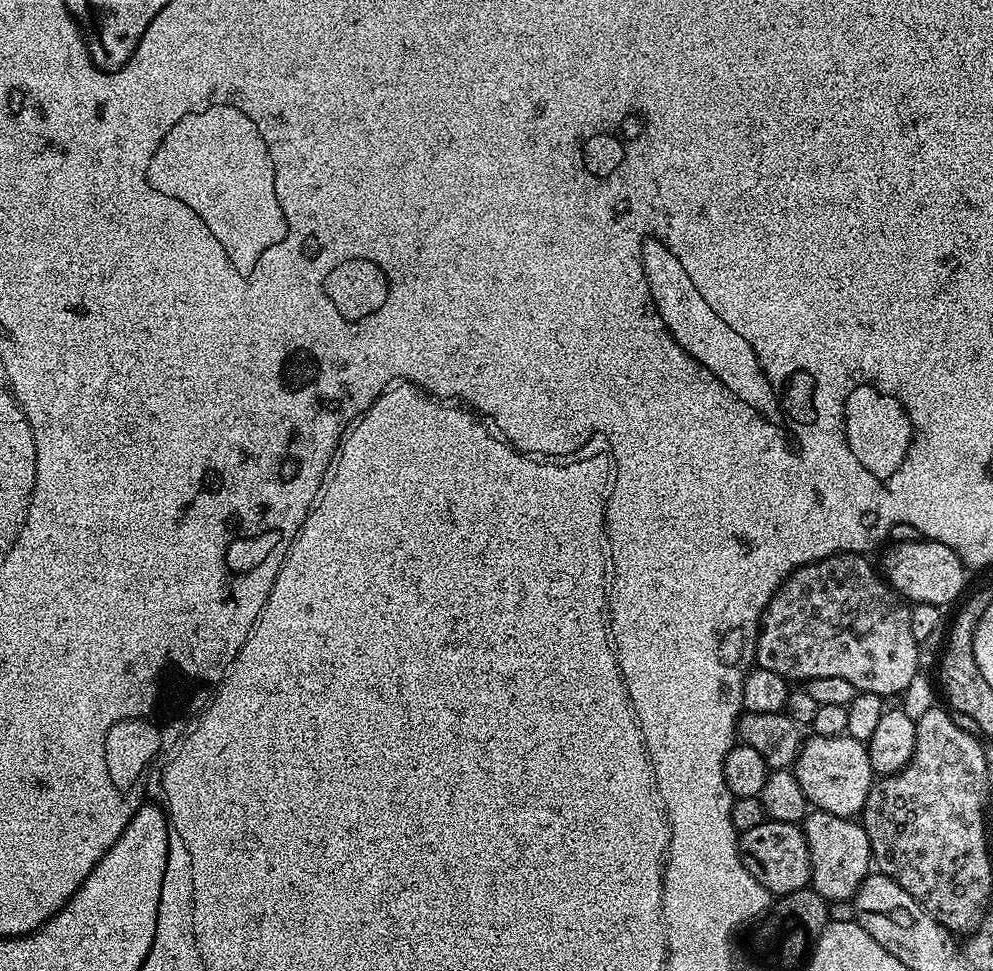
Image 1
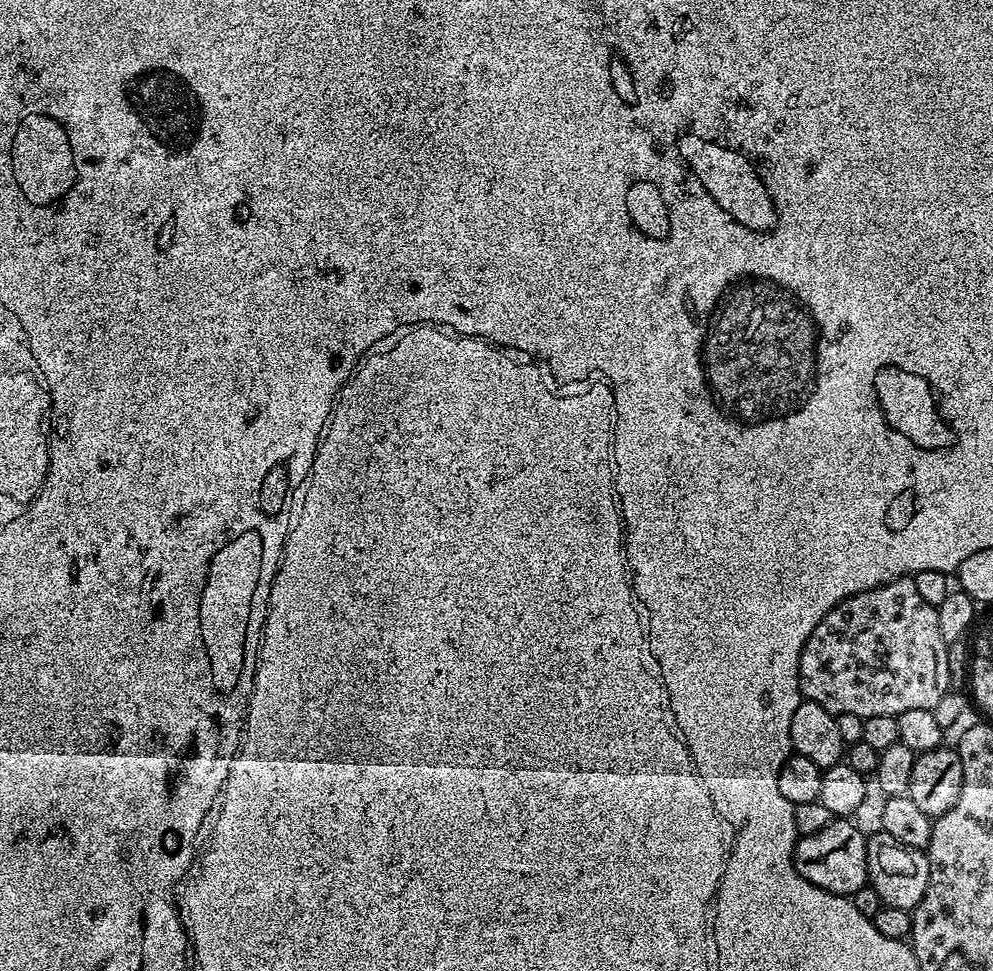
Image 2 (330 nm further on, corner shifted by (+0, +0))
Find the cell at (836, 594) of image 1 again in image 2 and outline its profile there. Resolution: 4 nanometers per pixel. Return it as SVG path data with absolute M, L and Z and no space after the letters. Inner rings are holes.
M912 578L895 580L874 590L847 596L824 615L818 626L814 626L802 650L801 697L818 702L818 706L836 716L897 717L906 710L932 710L950 691L948 683L952 680L952 668L948 665L950 646L942 640L936 609L918 594Z

